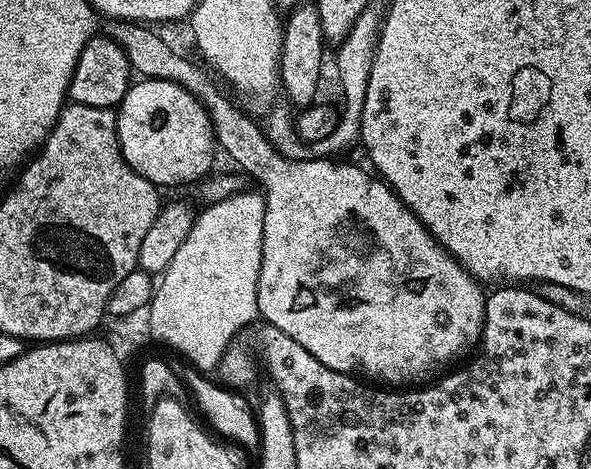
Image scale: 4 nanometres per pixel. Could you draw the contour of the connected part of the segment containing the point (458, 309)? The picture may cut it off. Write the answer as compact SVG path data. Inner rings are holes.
M111 21L106 25L108 26L105 28L106 34L114 39L116 43L119 43L125 55L129 57L129 65L131 66L132 72L138 73L144 79L164 79L165 81L173 81L177 85L189 89L189 93L196 95L199 102L203 104L203 108L207 111L209 127L215 136L216 144L222 150L224 147L227 150L228 157L236 159L253 178L259 179L260 185L258 184L258 186L265 196L265 225L263 226L263 248L261 249L261 273L257 281L257 305L259 306L260 316L270 326L281 329L281 333L285 333L285 337L293 337L293 341L297 341L297 345L301 345L301 349L313 353L313 357L317 357L317 361L321 361L321 365L344 373L360 373L359 371L364 371L368 375L368 377L366 376L368 380L374 381L379 385L386 385L391 389L407 389L412 385L423 385L428 381L434 380L436 377L442 376L452 366L450 363L454 359L461 358L471 346L474 348L482 340L483 318L485 317L485 305L487 304L484 288L481 286L479 280L473 278L427 232L427 227L424 226L423 222L397 198L394 191L382 179L376 177L370 170L367 170L368 172L362 171L361 168L354 167L351 163L335 163L339 161L331 157L305 160L287 159L273 144L267 142L264 136L264 128L258 122L255 124L245 112L238 111L215 88L216 80L202 66L199 68L193 60L186 59L179 51L174 51L155 32L158 30L141 23L132 23L130 21Z

